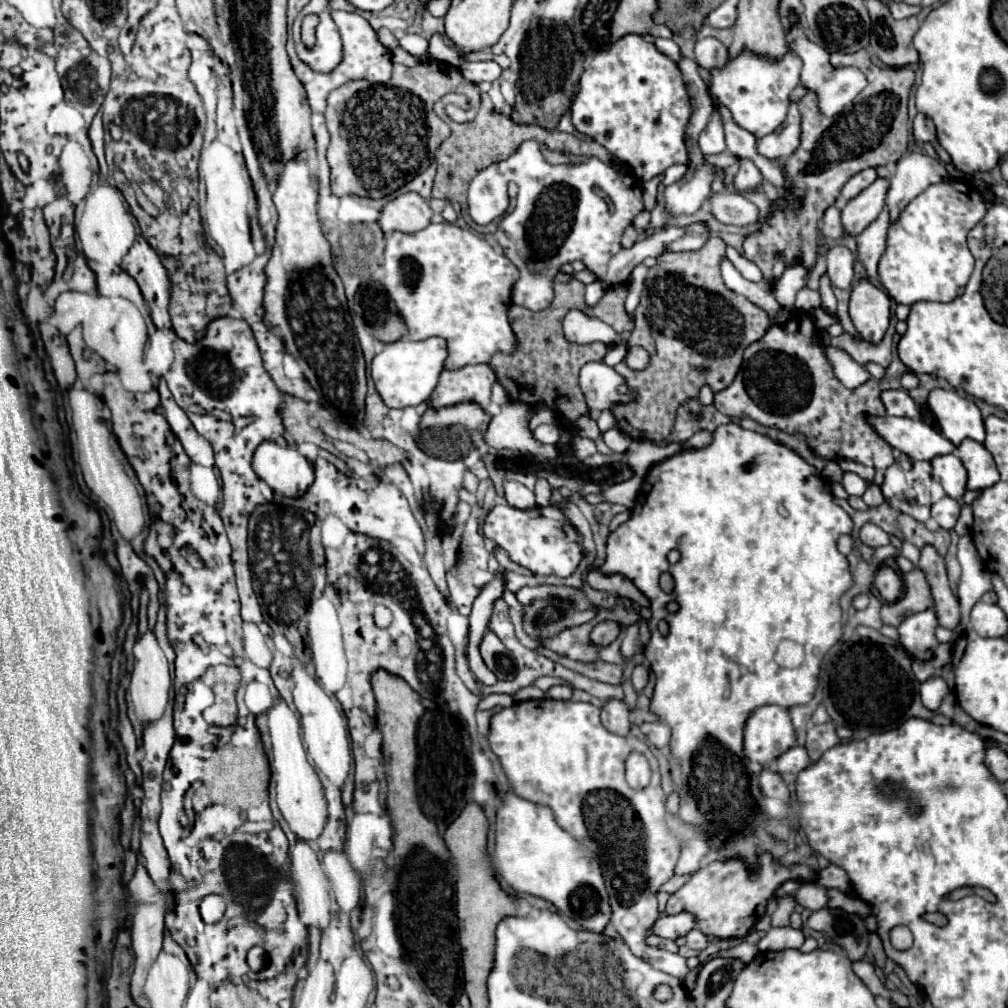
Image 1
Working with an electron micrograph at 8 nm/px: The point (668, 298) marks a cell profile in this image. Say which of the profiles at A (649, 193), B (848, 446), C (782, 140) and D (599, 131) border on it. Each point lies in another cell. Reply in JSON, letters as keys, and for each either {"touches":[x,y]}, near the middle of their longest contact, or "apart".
{"A":"apart","B":{"touches":[742,361]},"C":"apart","D":"apart"}

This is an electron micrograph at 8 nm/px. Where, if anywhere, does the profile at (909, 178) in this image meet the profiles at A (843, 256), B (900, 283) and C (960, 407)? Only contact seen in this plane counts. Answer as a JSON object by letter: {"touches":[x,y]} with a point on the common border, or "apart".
{"A":"apart","B":{"touches":[917,196]},"C":"apart"}

